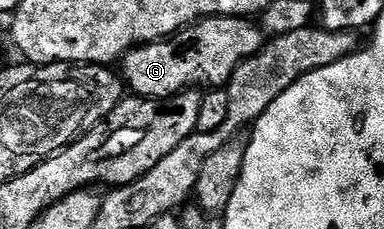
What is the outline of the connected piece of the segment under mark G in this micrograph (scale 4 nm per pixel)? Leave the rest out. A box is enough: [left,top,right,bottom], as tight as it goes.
[121,17,265,99]

